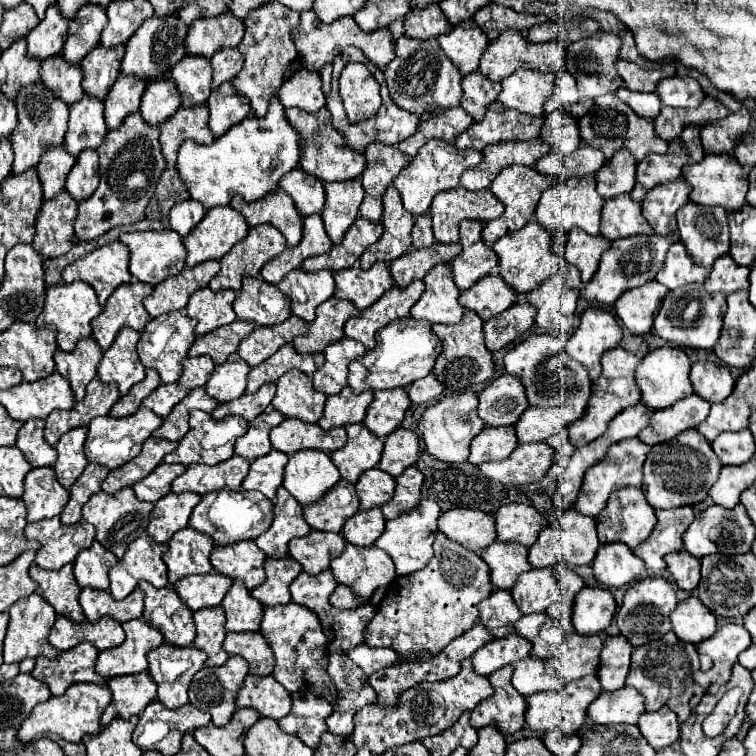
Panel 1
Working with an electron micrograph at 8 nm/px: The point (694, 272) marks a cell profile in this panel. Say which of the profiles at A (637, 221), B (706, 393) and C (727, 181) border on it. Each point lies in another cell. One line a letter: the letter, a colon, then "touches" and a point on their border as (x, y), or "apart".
A: apart
B: apart
C: apart

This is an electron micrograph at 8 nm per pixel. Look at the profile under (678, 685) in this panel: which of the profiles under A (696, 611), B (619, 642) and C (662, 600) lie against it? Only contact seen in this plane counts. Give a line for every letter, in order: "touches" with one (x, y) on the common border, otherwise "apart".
A: touches (682, 640)
B: touches (629, 665)
C: touches (653, 639)

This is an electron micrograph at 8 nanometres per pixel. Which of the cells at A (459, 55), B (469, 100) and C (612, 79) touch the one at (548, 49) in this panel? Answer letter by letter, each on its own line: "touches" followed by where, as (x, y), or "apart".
A: touches (482, 55)
B: touches (488, 77)
C: touches (563, 56)

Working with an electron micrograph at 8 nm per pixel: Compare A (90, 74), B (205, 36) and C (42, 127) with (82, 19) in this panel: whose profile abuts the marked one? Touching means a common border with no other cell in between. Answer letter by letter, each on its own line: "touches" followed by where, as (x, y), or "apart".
A: touches (88, 53)
B: apart
C: apart

